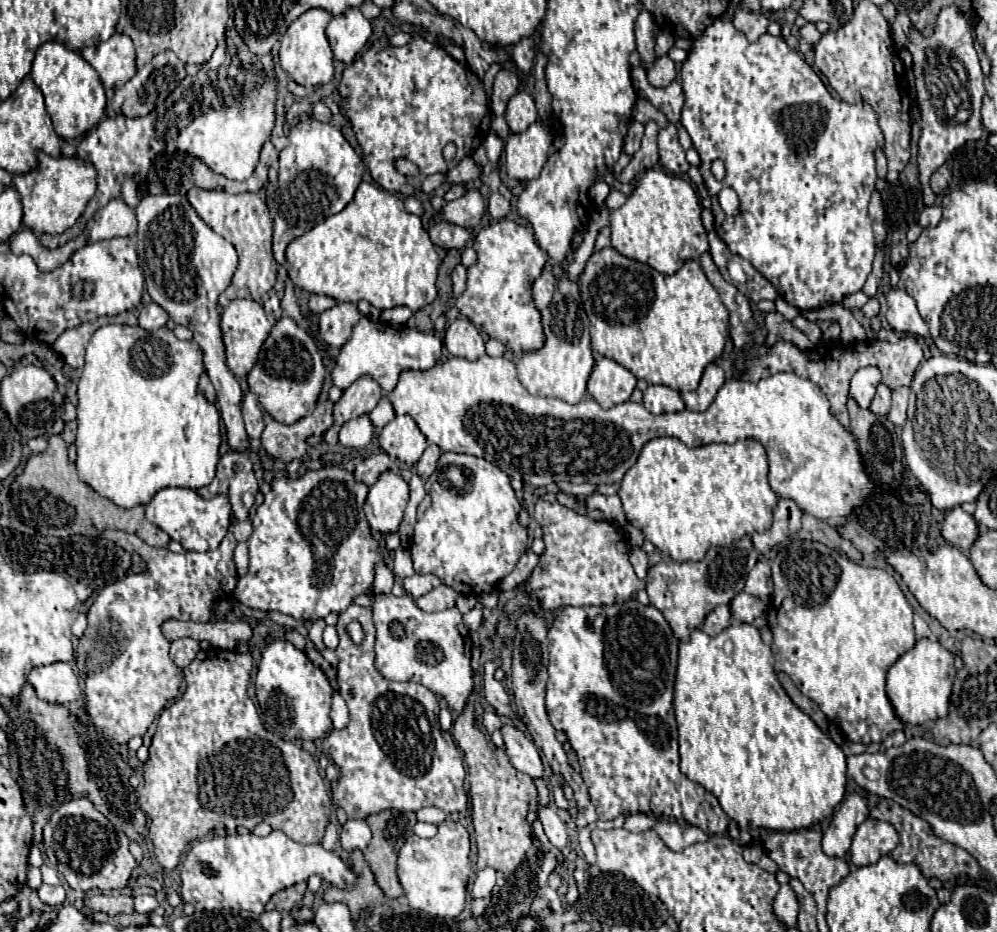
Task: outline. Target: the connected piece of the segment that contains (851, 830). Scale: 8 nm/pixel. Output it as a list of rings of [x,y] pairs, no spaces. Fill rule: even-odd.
[[[850,793],[840,803],[830,827],[824,833],[822,849],[830,857],[846,857],[852,837],[860,823],[864,823],[870,815],[868,799],[860,793]]]

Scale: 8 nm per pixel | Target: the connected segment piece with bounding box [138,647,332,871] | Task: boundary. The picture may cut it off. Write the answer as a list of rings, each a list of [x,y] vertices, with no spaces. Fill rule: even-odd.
[[[218,647],[200,651],[184,669],[184,695],[158,719],[158,729],[150,745],[150,757],[144,763],[144,789],[140,791],[138,801],[140,809],[152,819],[148,835],[154,843],[156,859],[166,871],[178,865],[178,859],[190,841],[204,837],[214,829],[214,825],[220,823],[220,817],[224,819],[236,811],[238,825],[252,829],[264,821],[272,829],[284,831],[298,843],[320,843],[330,823],[332,801],[326,791],[326,783],[318,773],[318,763],[306,749],[264,729],[256,705],[246,693],[250,671],[250,651],[222,651]]]

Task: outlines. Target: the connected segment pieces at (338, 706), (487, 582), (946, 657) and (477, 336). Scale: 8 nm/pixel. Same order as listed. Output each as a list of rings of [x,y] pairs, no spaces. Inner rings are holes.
[[[336,691],[334,693],[334,699],[332,699],[332,723],[334,723],[334,729],[344,729],[350,721],[350,713],[348,713],[348,707],[346,707],[346,701],[342,699],[342,695]]]
[[[442,453],[436,471],[426,481],[426,497],[418,505],[418,519],[410,543],[416,573],[432,573],[460,595],[494,591],[500,579],[514,569],[516,561],[528,547],[528,531],[518,521],[520,509],[522,505],[514,495],[508,475],[496,465],[474,455]]]
[[[918,639],[916,645],[888,669],[886,693],[894,705],[896,715],[904,723],[922,725],[926,721],[934,721],[938,717],[948,715],[948,701],[954,677],[954,655],[948,649],[944,649],[938,641]]]
[[[458,317],[456,321],[448,325],[446,335],[444,335],[444,345],[452,355],[464,357],[468,361],[476,361],[482,355],[486,355],[484,335],[466,317]]]

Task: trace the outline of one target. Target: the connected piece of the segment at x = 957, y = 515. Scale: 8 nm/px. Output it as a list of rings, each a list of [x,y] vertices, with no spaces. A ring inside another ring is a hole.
[[[960,507],[948,509],[944,511],[942,521],[940,521],[940,533],[950,545],[962,551],[968,551],[968,547],[976,541],[976,535],[978,535],[976,519],[964,513]]]

